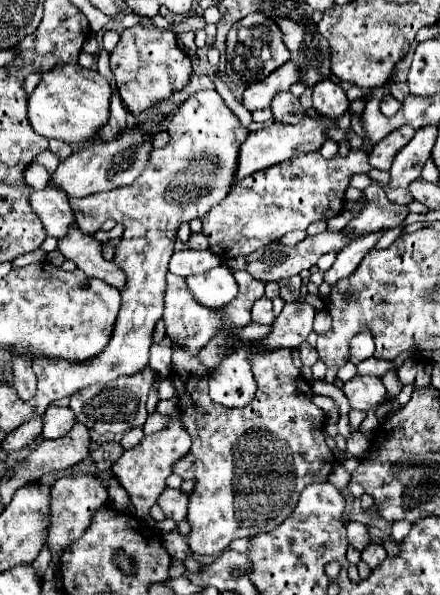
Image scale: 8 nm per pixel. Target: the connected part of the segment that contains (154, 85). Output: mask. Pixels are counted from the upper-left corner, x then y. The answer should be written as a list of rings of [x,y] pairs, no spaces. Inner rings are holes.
[[[146,25],[122,31],[118,45],[110,51],[110,69],[124,107],[134,115],[140,115],[144,109],[154,107],[154,103],[184,89],[194,71],[190,55],[180,49],[172,31],[160,31]]]

